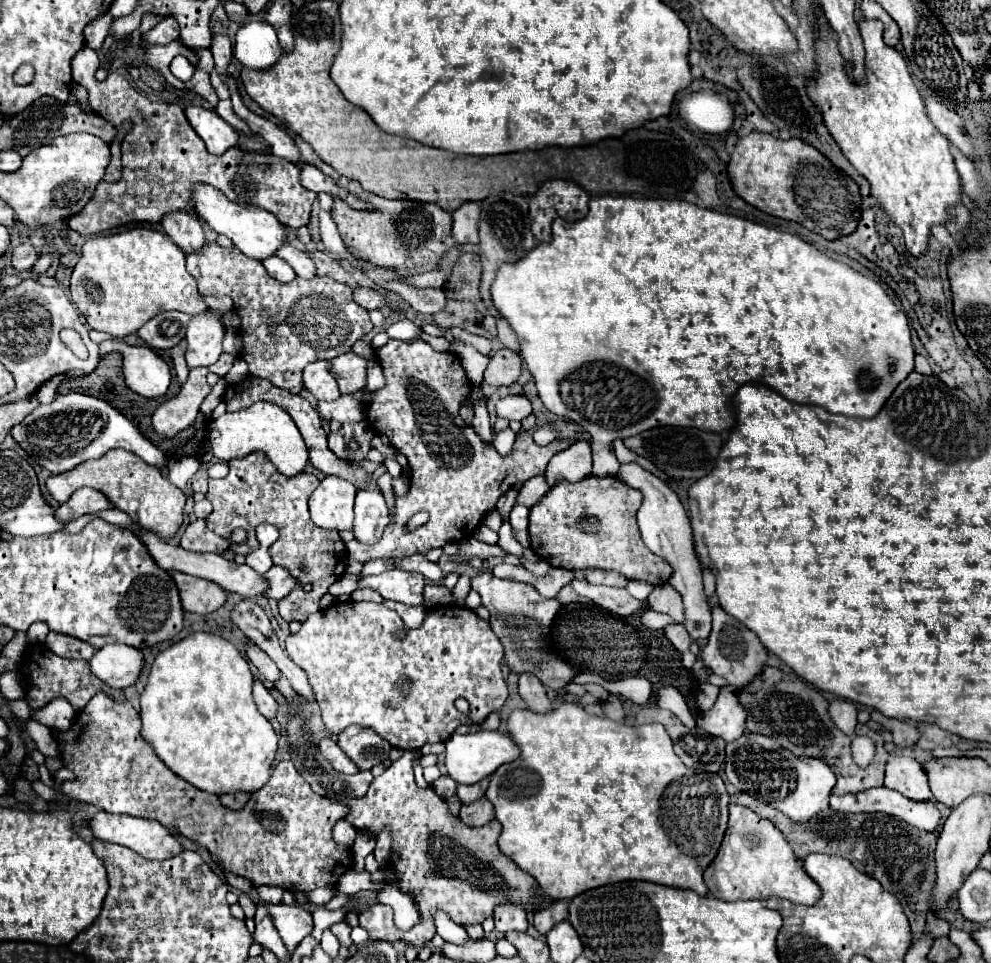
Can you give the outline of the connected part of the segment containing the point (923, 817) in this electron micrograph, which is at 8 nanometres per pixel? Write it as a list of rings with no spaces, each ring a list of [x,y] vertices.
[[[887,787],[861,791],[857,795],[831,795],[831,809],[845,813],[885,811],[923,831],[933,831],[941,819],[941,813],[933,805],[933,801],[911,801]]]

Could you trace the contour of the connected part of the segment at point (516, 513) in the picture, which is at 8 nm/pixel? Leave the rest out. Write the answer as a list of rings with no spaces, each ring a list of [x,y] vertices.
[[[515,505],[513,507],[513,511],[511,511],[511,525],[513,525],[513,529],[527,529],[527,525],[529,525],[529,509],[525,507],[525,505]]]

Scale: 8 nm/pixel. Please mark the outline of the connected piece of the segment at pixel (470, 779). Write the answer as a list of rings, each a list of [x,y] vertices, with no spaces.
[[[475,731],[475,733],[467,733],[467,735],[459,735],[453,733],[447,739],[447,755],[445,755],[445,765],[449,775],[457,781],[457,783],[477,783],[489,775],[495,773],[495,769],[503,763],[509,763],[513,759],[517,759],[517,755],[521,753],[519,747],[513,743],[511,735],[501,733],[501,731]]]

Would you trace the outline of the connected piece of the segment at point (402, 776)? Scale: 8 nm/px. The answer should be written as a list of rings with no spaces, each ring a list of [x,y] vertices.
[[[405,751],[405,755],[397,761],[393,761],[385,773],[381,773],[379,777],[375,777],[369,785],[369,791],[359,797],[359,799],[341,799],[351,811],[347,815],[347,821],[355,827],[355,829],[369,829],[371,833],[379,833],[381,829],[389,827],[393,833],[393,845],[391,845],[391,865],[393,871],[399,875],[399,887],[407,891],[407,895],[411,899],[415,899],[419,913],[423,917],[423,921],[419,925],[415,925],[411,931],[399,931],[393,923],[393,909],[389,905],[373,905],[371,909],[359,913],[359,925],[369,933],[371,941],[405,941],[407,945],[413,947],[423,947],[425,943],[431,941],[431,937],[435,935],[435,925],[433,925],[433,915],[437,909],[443,909],[455,923],[459,925],[467,925],[467,923],[483,923],[487,917],[493,915],[495,905],[513,901],[521,907],[543,907],[551,901],[545,901],[541,897],[537,897],[533,893],[533,877],[527,875],[525,871],[521,871],[507,855],[503,855],[497,847],[497,839],[501,835],[501,823],[497,819],[493,819],[491,823],[483,825],[483,827],[467,827],[459,817],[449,813],[447,801],[441,799],[433,787],[421,789],[415,783],[413,777],[413,757],[415,751]]]

